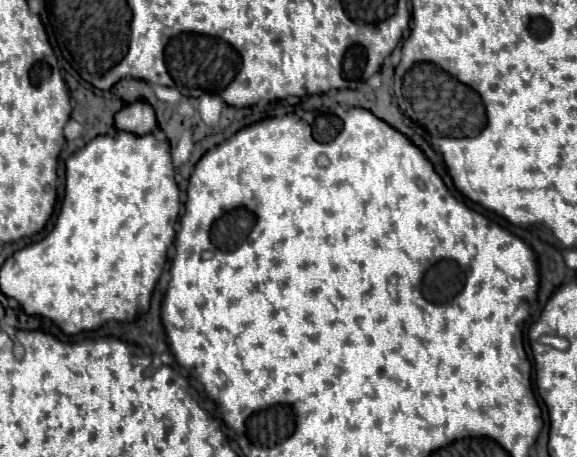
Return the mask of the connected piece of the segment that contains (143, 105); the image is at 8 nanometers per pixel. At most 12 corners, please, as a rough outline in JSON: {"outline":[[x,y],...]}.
{"outline":[[146,100],[126,104],[114,116],[116,128],[138,136],[156,126]]}

